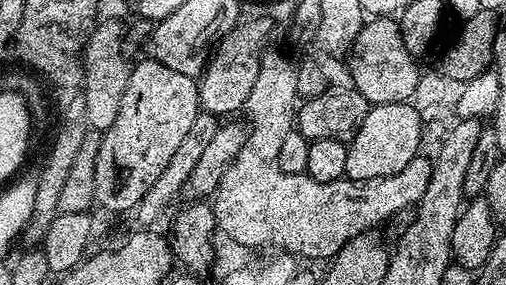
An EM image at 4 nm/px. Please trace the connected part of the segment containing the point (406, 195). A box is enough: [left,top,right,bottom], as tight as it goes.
[213,72,432,259]

